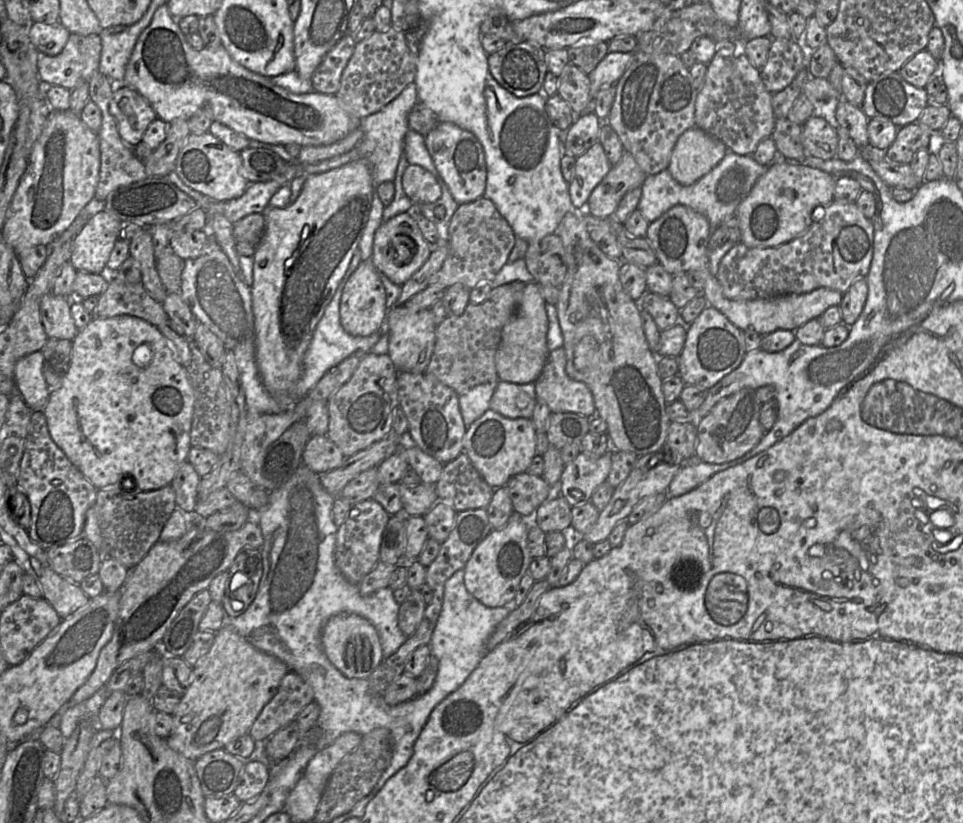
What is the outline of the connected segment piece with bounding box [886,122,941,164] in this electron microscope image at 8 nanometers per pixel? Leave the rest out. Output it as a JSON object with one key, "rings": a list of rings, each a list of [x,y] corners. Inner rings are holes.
{"rings":[[[914,122],[914,123],[905,125],[903,127],[899,127],[894,142],[890,145],[890,147],[888,149],[886,149],[886,156],[892,161],[909,164],[912,161],[915,153],[920,148],[928,148],[928,146],[930,144],[930,138],[931,138],[932,133],[940,133],[940,132],[941,131],[933,132],[933,131],[929,130],[928,128],[922,126],[918,122]]]}

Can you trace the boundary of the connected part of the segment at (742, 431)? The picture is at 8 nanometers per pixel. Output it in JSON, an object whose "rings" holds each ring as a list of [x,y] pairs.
{"rings":[[[742,389],[718,402],[705,417],[696,420],[695,460],[723,464],[754,448],[766,432],[759,421],[762,404],[754,389]]]}

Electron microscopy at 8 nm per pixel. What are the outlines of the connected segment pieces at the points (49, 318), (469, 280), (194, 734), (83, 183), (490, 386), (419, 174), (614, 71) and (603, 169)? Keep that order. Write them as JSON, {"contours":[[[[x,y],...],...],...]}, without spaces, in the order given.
{"contours":[[[[52,292],[46,294],[40,304],[40,316],[48,338],[72,341],[78,329],[71,315],[72,299],[56,296]]],[[[485,196],[459,204],[449,224],[448,255],[440,270],[431,277],[430,285],[441,285],[447,289],[454,284],[462,284],[470,290],[480,283],[493,281],[508,263],[516,240],[508,222]]],[[[227,622],[215,633],[207,654],[192,668],[191,683],[172,714],[173,728],[166,739],[170,748],[192,761],[208,752],[224,749],[232,740],[248,734],[261,710],[276,694],[289,671],[283,661],[255,648]]],[[[52,110],[47,121],[45,127],[42,131],[42,134],[38,138],[38,140],[34,143],[29,161],[28,167],[22,176],[18,187],[13,195],[11,203],[9,205],[5,223],[2,228],[1,238],[13,248],[13,250],[18,255],[22,250],[26,250],[33,246],[37,245],[48,245],[51,243],[57,236],[63,233],[72,223],[73,221],[83,212],[89,209],[93,209],[94,200],[95,200],[95,192],[99,179],[99,171],[100,171],[100,142],[97,133],[90,130],[85,123],[81,120],[80,115],[76,115],[72,112],[68,111],[56,111]]],[[[485,383],[459,395],[459,408],[466,427],[469,427],[489,409],[496,386],[497,383]]],[[[419,165],[407,166],[402,176],[402,185],[414,204],[432,203],[441,196],[441,188],[435,177]]],[[[608,52],[597,67],[588,76],[590,79],[591,99],[593,99],[603,85],[615,85],[622,77],[632,53]]],[[[596,142],[583,155],[576,158],[574,178],[569,183],[573,205],[585,210],[592,191],[611,170],[612,165],[600,142]]]]}

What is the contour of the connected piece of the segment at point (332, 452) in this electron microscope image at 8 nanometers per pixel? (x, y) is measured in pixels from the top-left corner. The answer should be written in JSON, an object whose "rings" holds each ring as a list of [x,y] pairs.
{"rings":[[[315,435],[307,442],[302,453],[302,464],[321,475],[342,465],[345,457],[327,435]]]}

